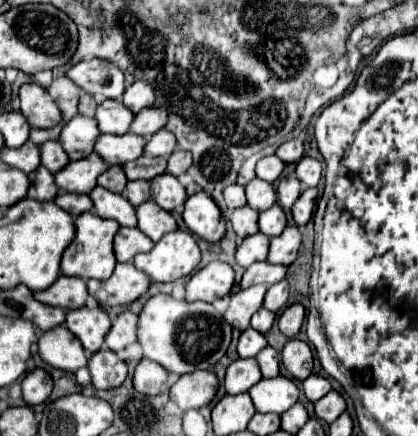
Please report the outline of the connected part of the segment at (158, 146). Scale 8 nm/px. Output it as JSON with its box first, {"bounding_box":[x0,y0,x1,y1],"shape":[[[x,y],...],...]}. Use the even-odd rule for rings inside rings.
{"bounding_box":[144,129,176,157],"shape":[[[160,129],[156,135],[150,137],[150,143],[146,145],[144,153],[152,157],[170,157],[174,147],[176,147],[176,137],[170,131]]]}

